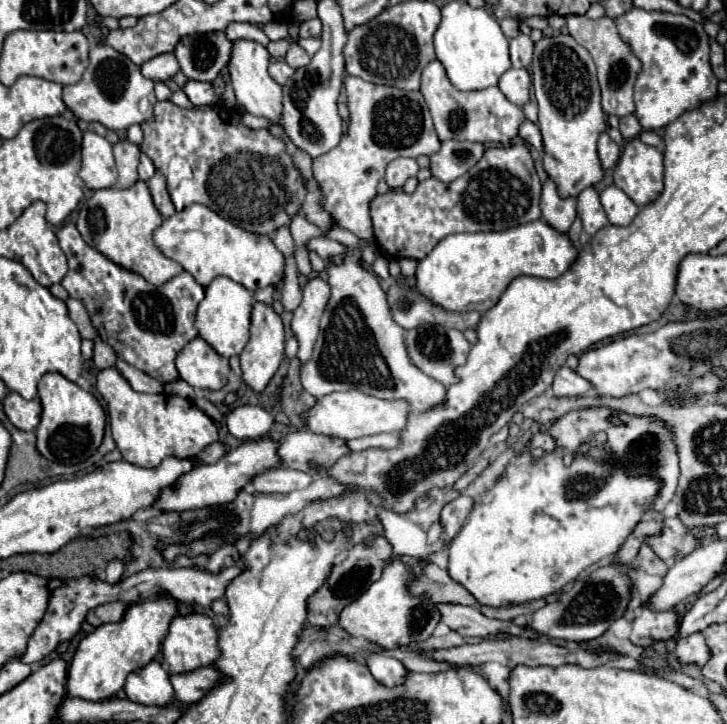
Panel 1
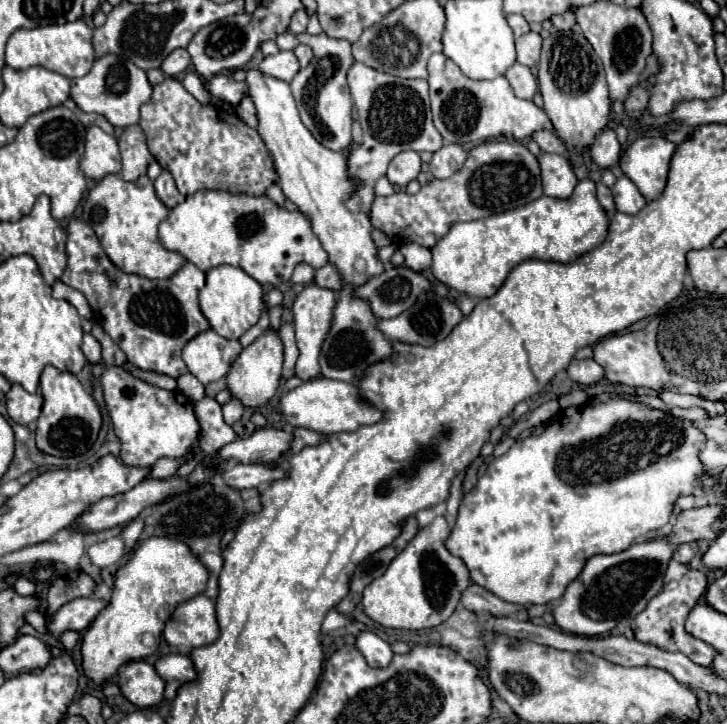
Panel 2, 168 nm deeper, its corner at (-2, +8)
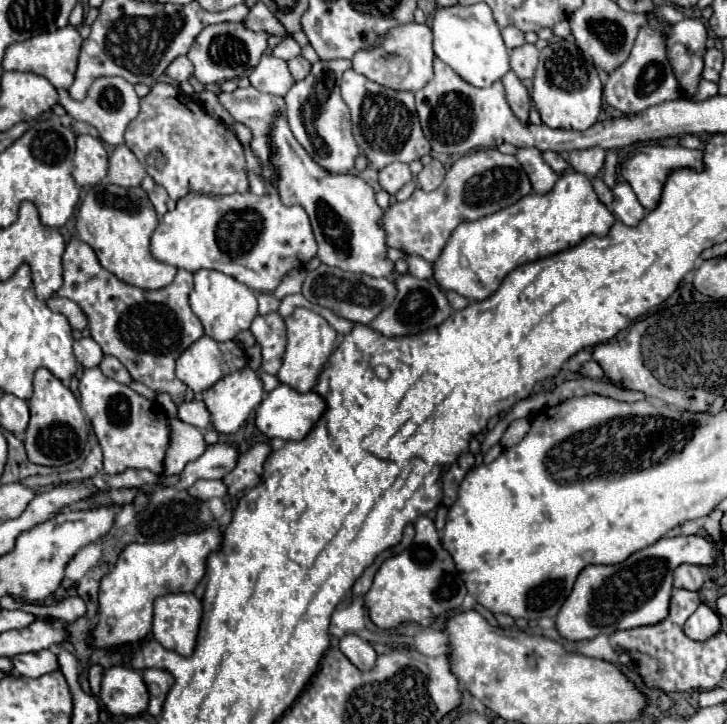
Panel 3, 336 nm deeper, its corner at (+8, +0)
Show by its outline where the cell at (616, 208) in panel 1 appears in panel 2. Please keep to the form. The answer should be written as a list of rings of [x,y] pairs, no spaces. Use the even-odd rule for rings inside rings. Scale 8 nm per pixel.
[[[626,175],[616,181],[616,185],[612,187],[612,193],[614,193],[616,207],[622,213],[636,215],[646,205],[646,199],[642,197],[642,193],[638,191],[638,187]]]

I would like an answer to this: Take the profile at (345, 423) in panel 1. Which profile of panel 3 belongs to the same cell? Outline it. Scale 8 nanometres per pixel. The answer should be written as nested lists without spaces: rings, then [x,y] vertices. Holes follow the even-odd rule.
[[[278,385],[272,393],[268,393],[268,397],[256,409],[256,427],[270,439],[276,437],[284,441],[300,441],[314,429],[324,409],[326,409],[326,401],[316,391],[298,393],[288,385]]]

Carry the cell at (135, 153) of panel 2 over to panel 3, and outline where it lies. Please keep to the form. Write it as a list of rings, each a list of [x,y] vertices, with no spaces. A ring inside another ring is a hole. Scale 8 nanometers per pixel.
[[[118,145],[110,155],[110,167],[108,167],[110,183],[120,187],[136,187],[144,177],[146,169],[136,159],[136,155],[126,145]]]

